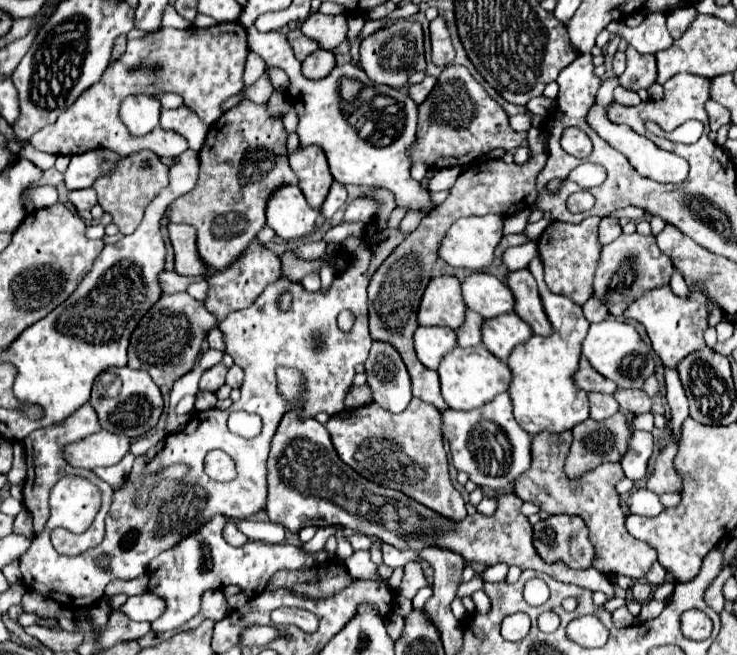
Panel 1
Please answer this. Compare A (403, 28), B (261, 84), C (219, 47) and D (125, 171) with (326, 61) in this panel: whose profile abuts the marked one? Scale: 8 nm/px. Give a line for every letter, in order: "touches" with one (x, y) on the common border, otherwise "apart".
A: apart
B: apart
C: apart
D: apart

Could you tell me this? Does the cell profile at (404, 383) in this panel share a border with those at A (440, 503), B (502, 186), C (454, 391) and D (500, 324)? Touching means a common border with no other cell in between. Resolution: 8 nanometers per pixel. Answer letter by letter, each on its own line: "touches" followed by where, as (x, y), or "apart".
A: touches (394, 412)
B: touches (402, 362)
C: apart
D: apart

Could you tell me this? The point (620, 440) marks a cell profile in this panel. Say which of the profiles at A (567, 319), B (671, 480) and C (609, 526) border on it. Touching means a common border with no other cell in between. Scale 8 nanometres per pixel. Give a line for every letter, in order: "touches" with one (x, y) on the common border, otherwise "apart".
A: touches (579, 422)
B: apart
C: touches (583, 472)

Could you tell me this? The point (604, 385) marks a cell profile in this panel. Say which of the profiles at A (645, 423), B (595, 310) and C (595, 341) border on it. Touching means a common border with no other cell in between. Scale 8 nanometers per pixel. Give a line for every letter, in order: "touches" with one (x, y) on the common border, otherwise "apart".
A: apart
B: apart
C: touches (599, 372)

